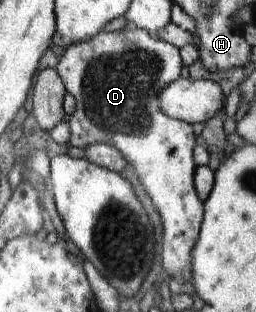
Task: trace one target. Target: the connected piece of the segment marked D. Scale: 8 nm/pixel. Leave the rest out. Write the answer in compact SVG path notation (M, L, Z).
M130 26L124 30L107 33L102 30L89 41L67 43L66 52L61 58L53 61L55 71L59 74L62 84L69 92L77 107L67 122L70 129L69 144L71 147L85 149L97 143L109 144L133 167L137 178L151 204L159 213L163 226L163 257L164 278L187 282L192 280L191 250L200 234L204 216L204 204L198 198L194 179L196 165L193 159L197 136L193 126L184 121L171 119L160 110L158 96L170 83L178 80L183 70L180 50L173 44L160 40L147 30Z

